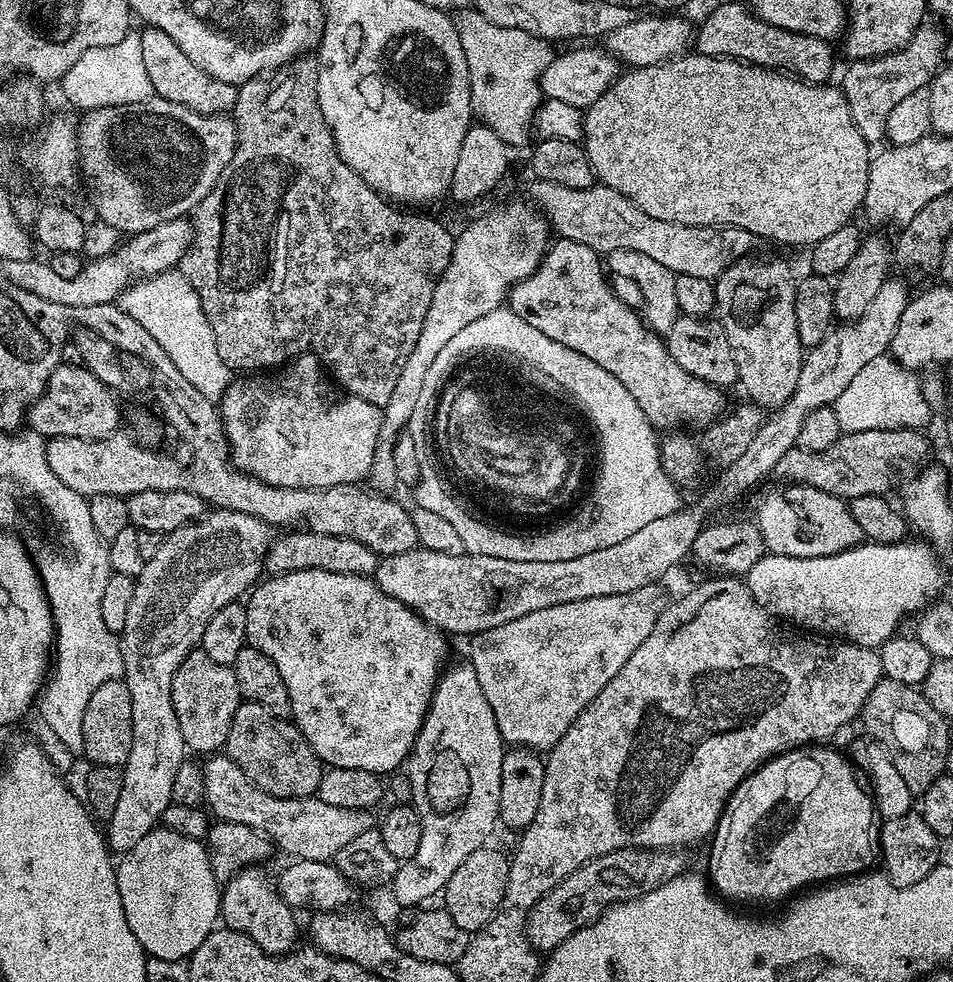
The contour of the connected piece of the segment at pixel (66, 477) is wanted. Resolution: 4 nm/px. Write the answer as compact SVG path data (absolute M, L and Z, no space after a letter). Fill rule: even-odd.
M120 430L116 431L113 436L107 436L101 440L53 436L44 445L46 462L50 466L50 470L54 470L54 478L58 478L58 482L62 482L62 486L70 486L70 490L82 494L85 498L98 494L114 494L127 498L142 490L158 490L159 492L182 490L198 494L203 498L205 505L211 506L213 509L238 510L242 514L250 514L254 518L266 522L276 530L307 530L318 534L349 536L362 542L362 546L370 546L370 550L374 550L381 557L402 554L417 547L412 513L408 508L404 509L398 501L391 500L393 498L391 495L369 490L367 487L365 487L366 489L360 488L364 486L356 484L339 484L333 488L270 486L246 472L237 470L231 463L225 462L220 468L220 460L207 454L193 459L194 462L189 468L183 468L174 457L167 456L164 452L156 452L160 450L153 450L151 447L141 444L131 435L128 436L123 436L123 431Z

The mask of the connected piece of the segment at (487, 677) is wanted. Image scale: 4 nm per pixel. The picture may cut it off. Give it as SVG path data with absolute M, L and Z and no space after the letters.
M659 583L650 586L642 586L642 590L634 590L630 594L614 594L613 596L603 596L602 598L586 598L578 602L566 602L562 606L550 606L542 610L534 610L534 614L522 614L522 618L514 618L502 626L494 626L494 630L475 633L471 637L472 649L469 650L467 659L470 661L474 674L478 674L478 686L482 686L482 694L486 694L486 702L490 702L490 710L494 710L494 718L498 722L498 730L501 738L504 739L505 745L515 746L517 748L531 748L533 750L550 750L566 734L566 730L578 718L578 714L598 694L602 694L602 686L610 682L626 666L630 654L650 638L650 630L658 622L658 618L664 613L666 599L664 592L660 589Z

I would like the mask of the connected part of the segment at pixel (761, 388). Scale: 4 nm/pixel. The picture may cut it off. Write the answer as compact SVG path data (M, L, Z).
M745 258L734 262L727 268L723 274L716 277L714 283L716 286L716 312L718 313L718 322L724 327L726 338L730 342L730 350L734 350L734 362L738 366L738 374L736 379L739 387L744 387L744 392L751 403L758 405L765 410L775 410L780 408L790 398L790 394L794 394L794 386L798 386L798 374L802 370L802 362L804 361L805 347L800 343L798 338L798 322L794 318L794 298L796 297L797 277L792 277L792 268L784 260L752 260L753 258Z

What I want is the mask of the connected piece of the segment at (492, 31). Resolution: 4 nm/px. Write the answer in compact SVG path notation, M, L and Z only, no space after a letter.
M468 10L457 11L454 19L470 70L470 98L475 119L494 130L509 146L526 143L542 101L540 75L551 62L553 49L548 49L551 47L538 37L516 28L499 28L484 16Z

